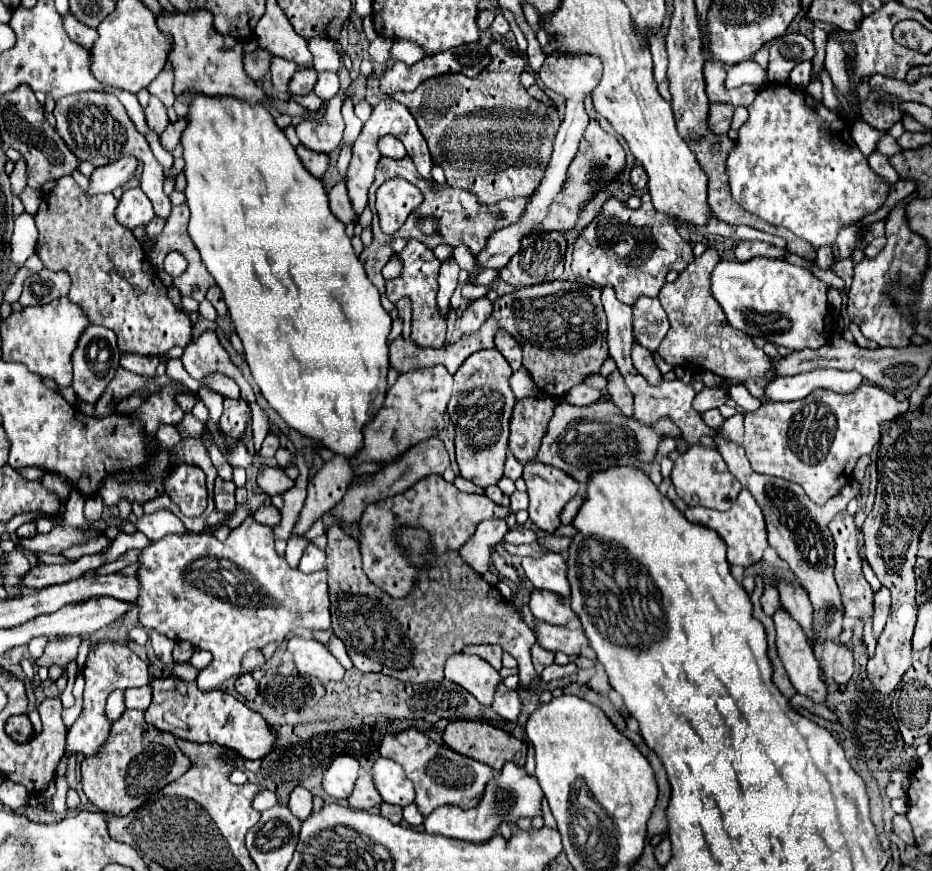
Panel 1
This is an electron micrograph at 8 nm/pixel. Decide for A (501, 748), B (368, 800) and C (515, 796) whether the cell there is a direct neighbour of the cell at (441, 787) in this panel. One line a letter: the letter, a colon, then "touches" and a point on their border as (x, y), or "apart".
A: touches (469, 756)
B: apart
C: touches (464, 808)

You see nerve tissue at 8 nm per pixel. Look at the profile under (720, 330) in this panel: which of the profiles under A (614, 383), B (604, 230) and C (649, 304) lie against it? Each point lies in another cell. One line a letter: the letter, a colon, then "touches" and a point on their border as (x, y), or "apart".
A: apart
B: touches (687, 265)
C: touches (668, 321)

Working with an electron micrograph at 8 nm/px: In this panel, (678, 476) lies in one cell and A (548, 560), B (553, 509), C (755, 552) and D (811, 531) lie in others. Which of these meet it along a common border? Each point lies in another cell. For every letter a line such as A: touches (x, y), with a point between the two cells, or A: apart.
A: apart
B: apart
C: touches (717, 509)
D: touches (729, 469)

